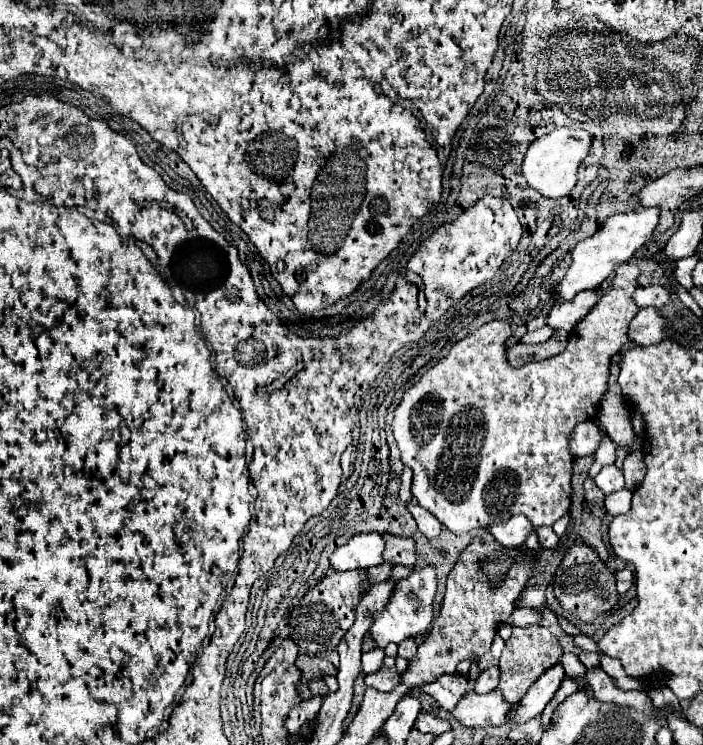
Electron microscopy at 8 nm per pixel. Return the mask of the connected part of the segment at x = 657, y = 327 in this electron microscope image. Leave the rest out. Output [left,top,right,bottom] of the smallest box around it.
[630,308,674,346]

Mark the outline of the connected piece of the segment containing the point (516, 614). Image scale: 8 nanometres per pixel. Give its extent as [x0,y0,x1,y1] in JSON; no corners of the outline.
[498,608,540,628]

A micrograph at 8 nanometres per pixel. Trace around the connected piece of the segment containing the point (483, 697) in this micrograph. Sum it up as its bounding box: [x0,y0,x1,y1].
[450,688,514,728]

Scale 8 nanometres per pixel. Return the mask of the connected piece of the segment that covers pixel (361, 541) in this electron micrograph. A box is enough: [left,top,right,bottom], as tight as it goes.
[330,532,384,572]

